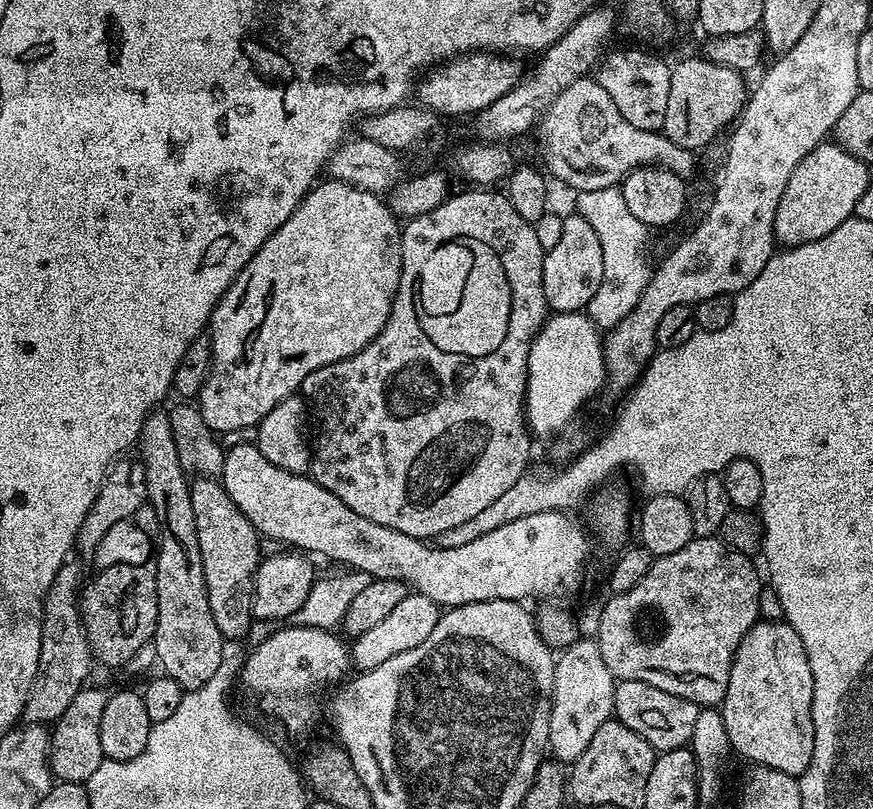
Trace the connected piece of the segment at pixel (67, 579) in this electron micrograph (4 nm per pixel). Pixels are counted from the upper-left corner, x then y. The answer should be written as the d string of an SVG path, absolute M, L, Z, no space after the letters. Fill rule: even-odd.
M64 563L58 574L54 574L54 582L50 582L50 590L44 599L42 650L38 654L38 674L26 698L22 717L25 725L51 725L62 714L66 714L66 706L74 702L74 694L78 694L89 683L88 675L92 672L94 657L80 617L80 568L72 563Z

